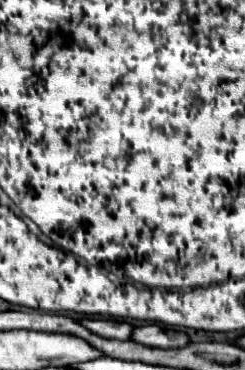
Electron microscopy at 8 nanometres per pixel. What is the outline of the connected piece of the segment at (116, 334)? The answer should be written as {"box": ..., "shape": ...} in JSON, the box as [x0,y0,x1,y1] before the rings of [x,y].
{"box":[79,318,131,338],"shape":[[[81,318],[79,324],[83,324],[89,332],[97,332],[101,338],[127,338],[127,332],[131,332],[131,324],[119,322],[119,320],[95,320],[95,318]]]}

